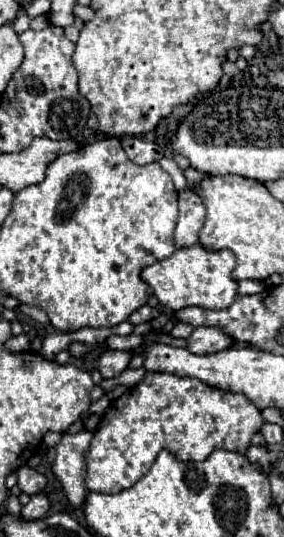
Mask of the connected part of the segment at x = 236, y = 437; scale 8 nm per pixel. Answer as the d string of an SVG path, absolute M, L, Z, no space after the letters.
M147 372L141 384L127 390L103 414L103 420L93 434L93 440L87 452L85 486L87 490L107 492L107 494L131 488L137 480L141 480L149 472L151 464L155 462L161 450L169 450L181 462L203 462L213 450L219 450L219 448L245 454L247 448L251 446L253 434L257 434L261 426L263 426L261 412L243 394L211 388L197 378L187 378L187 376L179 378L173 374Z

